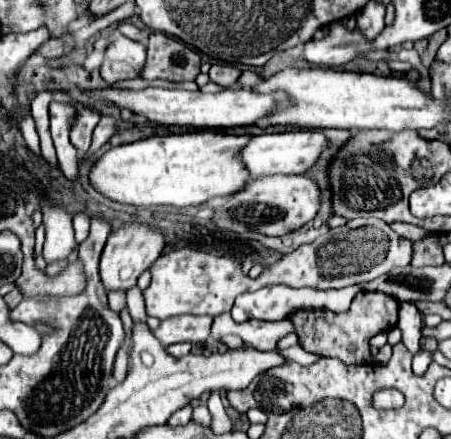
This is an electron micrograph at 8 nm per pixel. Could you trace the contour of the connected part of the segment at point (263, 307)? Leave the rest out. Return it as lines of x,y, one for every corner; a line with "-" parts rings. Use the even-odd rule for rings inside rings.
269,284
255,292
239,294
235,298
231,316
235,322
245,322
245,320
283,320
295,308
327,308
333,312
343,312
349,308
357,292
359,292
359,286
347,286
339,290
315,290
315,288
291,288
285,284

